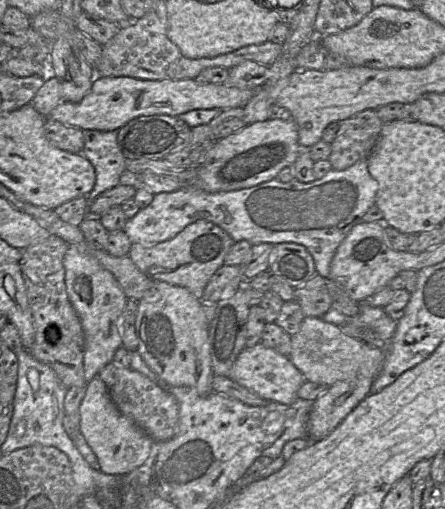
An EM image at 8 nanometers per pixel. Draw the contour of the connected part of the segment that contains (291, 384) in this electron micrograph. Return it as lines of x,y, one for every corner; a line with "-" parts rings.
261,343
245,348
239,354
229,373
229,378
266,402
281,404
293,403
298,398
298,390
306,382
302,373
293,365
289,357
265,347

